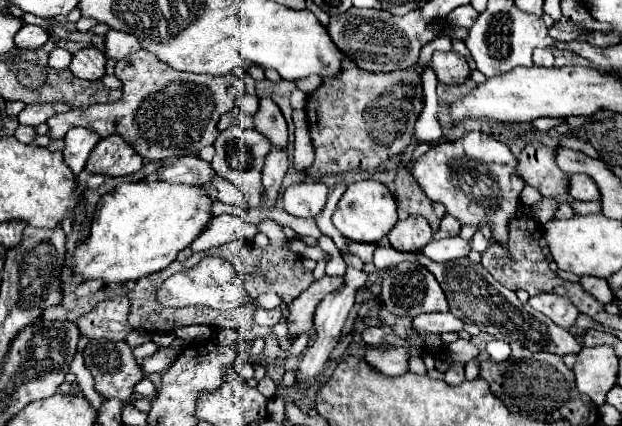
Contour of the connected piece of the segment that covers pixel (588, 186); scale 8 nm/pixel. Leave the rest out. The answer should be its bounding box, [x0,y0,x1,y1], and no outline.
[569,174,599,202]

